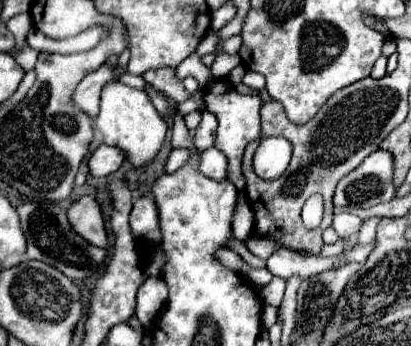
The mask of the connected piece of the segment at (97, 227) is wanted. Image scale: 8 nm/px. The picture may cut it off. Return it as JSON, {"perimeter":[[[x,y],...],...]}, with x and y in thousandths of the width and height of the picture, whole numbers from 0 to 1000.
{"perimeter":[[[226,561],[202,566],[182,590],[173,590],[168,642],[187,665],[187,676],[197,676],[226,711],[246,711],[246,717],[265,711],[265,688],[260,688],[260,665],[255,665],[255,630],[251,630],[246,595]]]}

